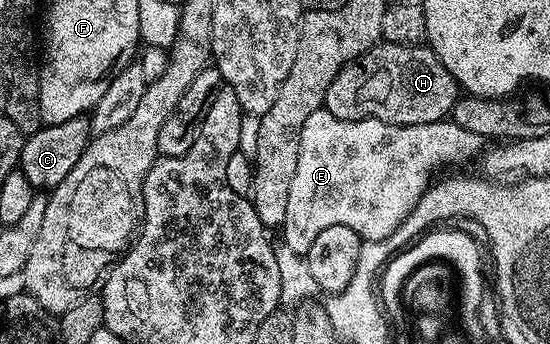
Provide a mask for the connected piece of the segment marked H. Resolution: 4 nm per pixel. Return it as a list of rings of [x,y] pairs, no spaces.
[[[381,41],[362,57],[348,61],[331,79],[323,106],[331,115],[348,121],[382,121],[388,125],[414,125],[446,120],[459,96],[457,80],[439,63],[428,44],[400,45]]]

